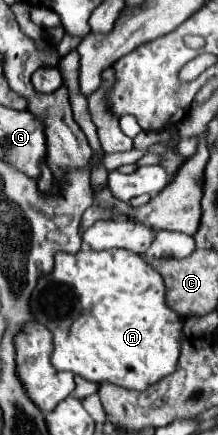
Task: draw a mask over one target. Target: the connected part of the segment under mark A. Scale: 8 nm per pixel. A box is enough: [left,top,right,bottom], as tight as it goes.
[29,242,183,390]

